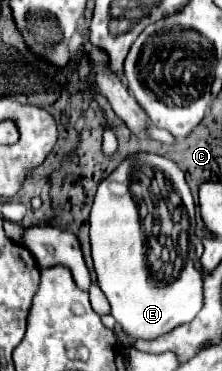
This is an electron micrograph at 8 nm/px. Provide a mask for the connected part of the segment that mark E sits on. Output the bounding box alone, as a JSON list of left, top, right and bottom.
[91,152,203,338]

